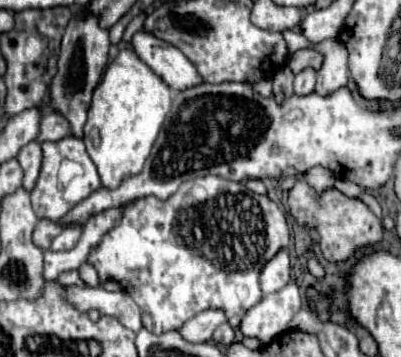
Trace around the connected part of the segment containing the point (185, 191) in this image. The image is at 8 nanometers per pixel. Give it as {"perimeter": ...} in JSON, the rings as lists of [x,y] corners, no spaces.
{"perimeter":[[[206,175],[202,179],[192,179],[192,181],[182,183],[182,187],[168,201],[160,201],[156,197],[142,197],[142,199],[136,199],[130,205],[126,205],[122,209],[120,223],[116,227],[112,227],[102,237],[102,241],[94,247],[94,251],[90,251],[88,261],[98,271],[100,283],[106,283],[106,281],[112,279],[112,281],[118,281],[126,293],[130,293],[130,297],[138,303],[138,307],[142,311],[142,325],[148,331],[166,333],[166,331],[172,331],[172,329],[180,329],[190,317],[194,317],[196,313],[200,313],[204,309],[222,309],[222,311],[226,311],[228,323],[234,323],[234,327],[238,327],[238,323],[246,315],[248,307],[254,307],[262,299],[258,277],[260,277],[260,271],[262,271],[264,263],[270,261],[280,249],[288,247],[288,241],[290,241],[290,231],[288,231],[288,225],[286,225],[284,211],[274,201],[270,201],[266,195],[256,195],[256,193],[244,189],[244,183],[218,179],[216,175]]]}

